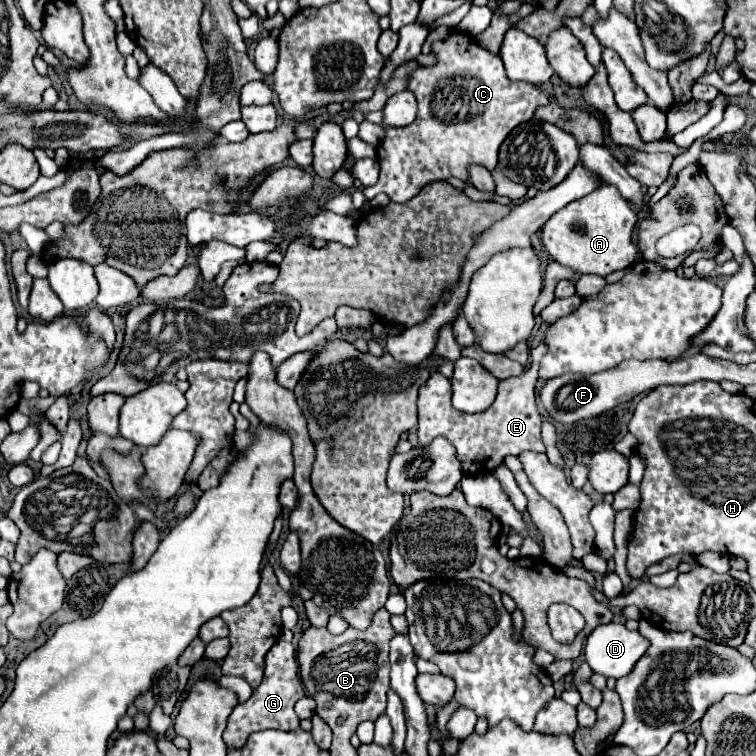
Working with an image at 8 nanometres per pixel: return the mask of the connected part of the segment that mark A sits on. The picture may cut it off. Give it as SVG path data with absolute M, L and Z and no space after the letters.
M602 184L588 196L570 202L558 210L540 230L540 238L548 254L580 274L608 276L614 270L622 270L634 264L636 248L630 242L632 228L636 224L636 212L610 184Z

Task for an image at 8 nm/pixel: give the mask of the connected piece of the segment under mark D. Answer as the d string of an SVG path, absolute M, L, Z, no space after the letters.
M608 622L592 630L584 648L584 662L594 674L606 678L626 676L642 658L648 644L638 630L630 632L624 624Z

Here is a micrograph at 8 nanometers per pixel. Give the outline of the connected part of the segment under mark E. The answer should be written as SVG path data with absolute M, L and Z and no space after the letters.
M544 340L532 348L532 366L524 370L522 376L500 380L500 388L492 406L480 414L464 414L452 408L450 404L450 380L440 372L432 372L426 384L420 388L418 398L418 442L428 446L436 436L446 438L456 448L456 458L462 462L464 474L484 474L492 472L496 466L502 464L504 456L514 454L518 456L524 450L544 452L544 444L540 440L540 414L536 410L534 398L534 384L538 378L540 358L544 356L546 346Z

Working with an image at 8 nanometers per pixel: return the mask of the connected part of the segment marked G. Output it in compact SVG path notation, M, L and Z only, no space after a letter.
M278 640L266 654L264 658L264 678L260 682L260 686L252 692L252 696L244 702L244 704L238 704L232 714L228 716L228 722L226 722L226 730L224 730L224 742L228 748L242 748L248 740L248 736L252 732L258 732L258 730L266 730L266 728L278 728L278 730L296 730L298 728L298 716L294 712L294 704L296 700L300 700L304 696L304 684L300 680L300 668L298 668L298 662L296 662L296 648L294 644L290 642L284 642L284 640Z

